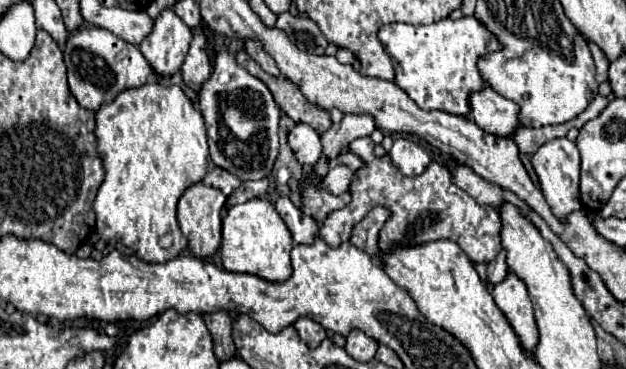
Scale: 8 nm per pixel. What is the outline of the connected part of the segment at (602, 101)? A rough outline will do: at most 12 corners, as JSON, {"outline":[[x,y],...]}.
{"outline":[[597,95],[589,107],[567,127],[581,129],[603,111],[609,99]]}

